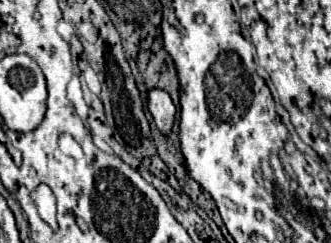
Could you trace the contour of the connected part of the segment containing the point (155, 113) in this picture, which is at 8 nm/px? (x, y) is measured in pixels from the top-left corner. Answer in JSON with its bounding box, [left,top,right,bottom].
[147,88,175,134]

